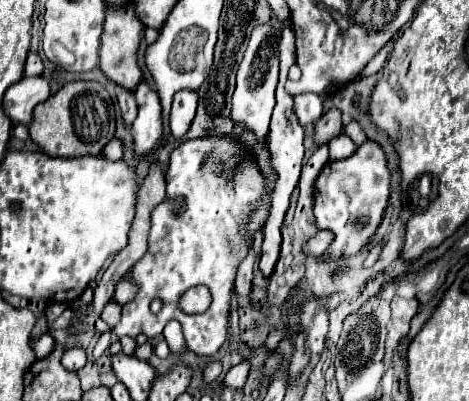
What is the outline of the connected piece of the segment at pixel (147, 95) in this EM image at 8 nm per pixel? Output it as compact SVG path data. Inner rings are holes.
M141 81L135 87L135 99L139 105L137 119L133 121L135 151L139 155L149 155L159 147L163 135L161 103L159 103L159 95L145 81Z

